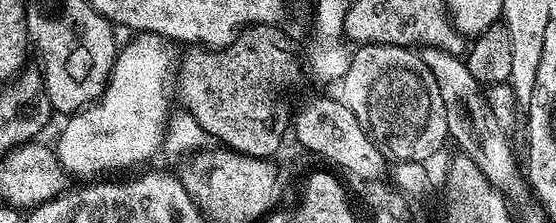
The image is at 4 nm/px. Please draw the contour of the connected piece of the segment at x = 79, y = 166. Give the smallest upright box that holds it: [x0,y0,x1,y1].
[55,33,179,181]

